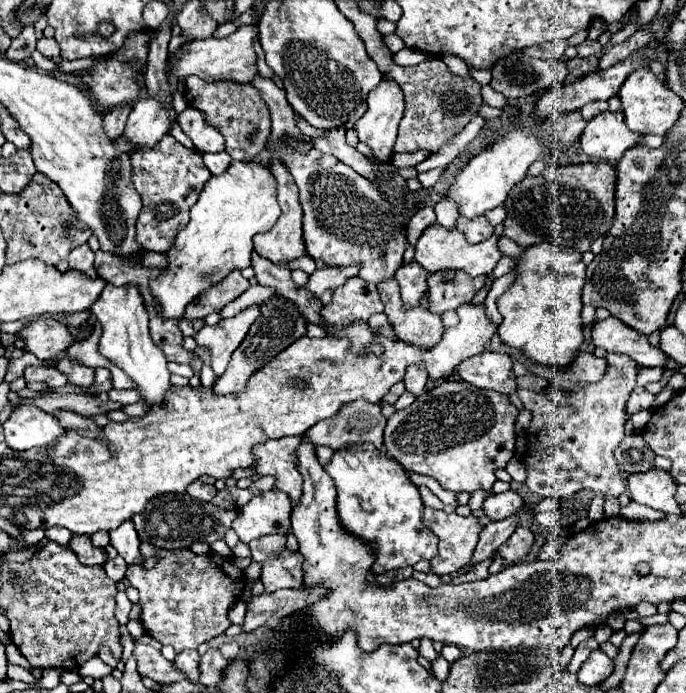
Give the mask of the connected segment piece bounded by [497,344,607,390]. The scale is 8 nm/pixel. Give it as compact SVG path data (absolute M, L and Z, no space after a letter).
M499 344L497 350L507 352L509 356L523 362L529 368L529 372L533 372L537 376L545 376L549 382L555 382L567 390L575 388L577 384L599 382L607 370L605 358L595 358L589 352L579 352L577 358L573 358L573 362L565 370L553 370L551 366L537 366L535 362L529 362L529 358L525 358L525 354L521 354L521 350L513 350L505 344Z

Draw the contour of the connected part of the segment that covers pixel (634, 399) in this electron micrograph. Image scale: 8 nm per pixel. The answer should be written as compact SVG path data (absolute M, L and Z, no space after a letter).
M637 386L637 388L631 392L631 396L629 396L627 412L629 412L629 414L635 414L635 412L639 412L639 410L649 410L651 404L653 404L653 400L655 400L655 396L653 396L651 392L647 392L645 388L639 388L639 386Z

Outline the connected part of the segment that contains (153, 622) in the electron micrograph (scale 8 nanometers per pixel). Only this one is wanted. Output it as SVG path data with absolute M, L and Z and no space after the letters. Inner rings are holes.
M141 542L139 550L141 558L127 568L125 578L139 590L141 624L147 634L161 644L173 646L179 654L187 648L199 648L199 644L223 634L231 626L227 614L245 588L243 570L233 564L233 558L215 552L193 554L191 548L173 552L159 550L149 542ZM149 556L157 556L157 562L153 568L145 570L143 564Z

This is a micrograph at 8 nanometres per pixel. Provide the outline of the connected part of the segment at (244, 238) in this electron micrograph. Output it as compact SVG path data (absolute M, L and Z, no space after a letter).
M233 162L229 170L221 176L211 176L205 184L205 190L199 194L197 204L191 206L191 220L189 224L177 232L177 236L171 242L171 248L165 252L167 266L165 270L149 282L151 296L159 304L161 318L167 320L179 320L185 314L187 304L191 304L203 290L209 286L221 282L231 270L243 270L251 266L251 252L253 252L253 236L257 232L269 230L281 214L281 208L275 200L275 182L269 172L269 168L263 168L255 162Z

